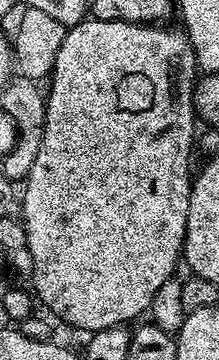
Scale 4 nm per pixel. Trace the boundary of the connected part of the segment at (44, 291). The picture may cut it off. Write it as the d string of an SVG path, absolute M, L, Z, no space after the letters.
M88 17L83 22L74 24L73 27L67 28L62 41L62 49L58 49L58 57L52 66L52 74L50 82L46 87L46 125L44 126L44 136L42 137L42 149L38 149L38 157L34 160L34 165L30 169L24 187L24 199L22 195L22 211L24 207L24 215L22 214L22 222L26 229L26 245L30 249L30 257L32 258L32 269L30 278L32 278L31 290L34 292L35 298L40 299L61 319L64 323L69 323L72 327L77 327L83 333L91 333L93 331L101 331L102 329L110 329L111 327L122 327L131 324L131 319L136 319L140 314L147 312L151 308L154 301L154 293L158 293L158 289L162 289L162 285L166 285L166 281L173 278L177 274L176 262L179 264L182 259L184 250L184 234L186 233L186 217L190 209L190 193L192 192L193 172L188 172L188 158L192 155L192 147L194 151L194 140L198 135L198 116L195 107L195 91L198 80L198 66L195 57L195 51L191 47L191 42L183 30L167 31L164 25L149 25L147 23L127 23L126 21L98 21L97 19Z

